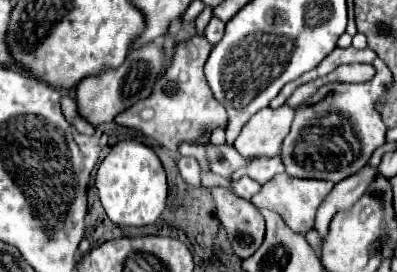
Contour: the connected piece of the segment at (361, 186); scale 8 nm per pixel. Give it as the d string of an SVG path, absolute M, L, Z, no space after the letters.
M366 164L356 172L356 176L348 176L348 180L342 180L340 184L334 186L334 190L326 196L326 200L320 204L318 214L316 214L316 230L324 238L328 232L328 224L334 214L342 212L344 208L352 208L356 200L366 192L368 184L378 176L378 168Z

